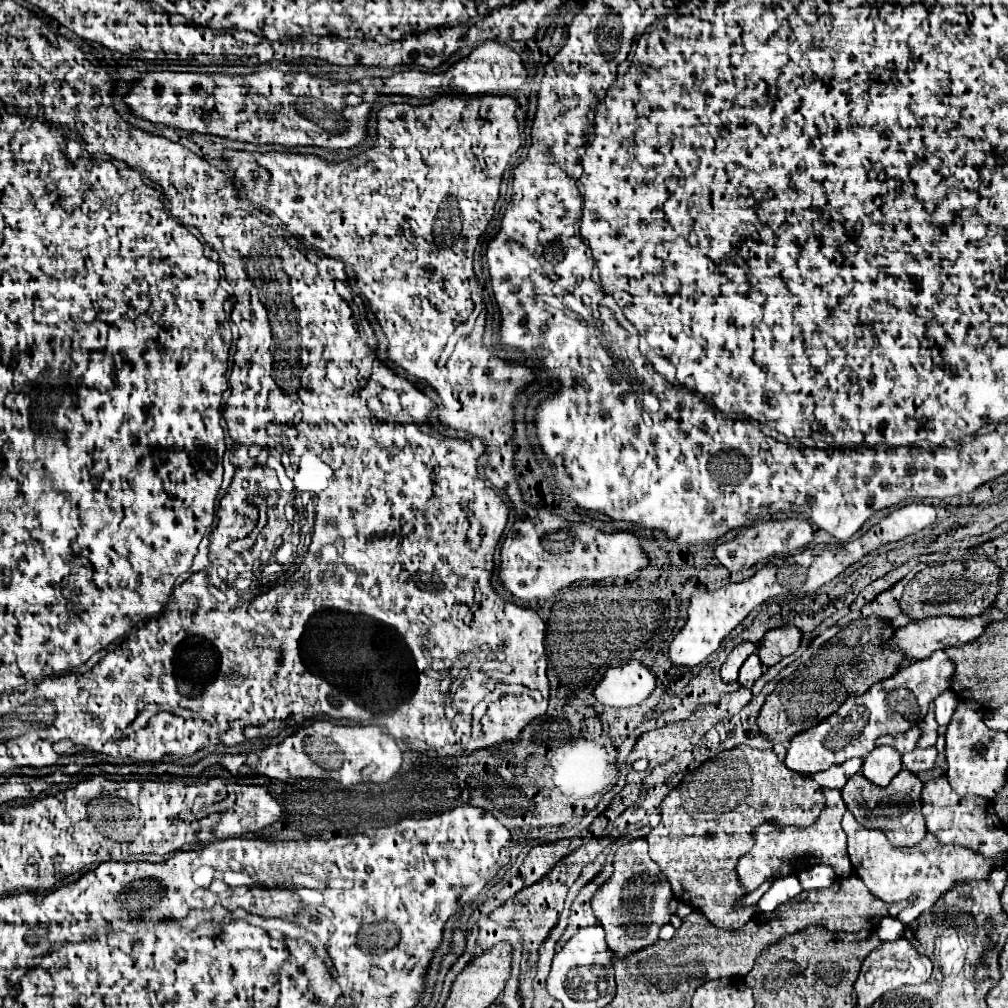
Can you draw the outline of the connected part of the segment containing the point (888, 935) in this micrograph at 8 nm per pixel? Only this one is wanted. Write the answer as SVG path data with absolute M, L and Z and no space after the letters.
M882 918L880 928L878 928L878 936L882 942L894 942L900 936L904 936L904 926L902 922L898 922L898 918Z

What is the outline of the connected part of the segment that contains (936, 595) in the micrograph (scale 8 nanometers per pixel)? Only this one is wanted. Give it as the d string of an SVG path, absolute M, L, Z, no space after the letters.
M972 558L962 562L946 562L940 566L928 566L916 574L916 578L906 586L902 596L902 610L916 620L930 616L976 616L994 606L1000 594L1000 574L1002 570L990 558Z

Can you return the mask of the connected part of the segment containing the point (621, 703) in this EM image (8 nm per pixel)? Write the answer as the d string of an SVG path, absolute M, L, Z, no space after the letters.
M630 662L620 668L608 668L594 696L604 706L630 708L644 702L656 688L656 674L640 662Z

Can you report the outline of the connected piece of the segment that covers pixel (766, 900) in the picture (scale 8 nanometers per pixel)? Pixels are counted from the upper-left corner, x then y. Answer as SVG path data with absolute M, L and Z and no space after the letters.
M788 874L788 876L780 876L772 888L760 898L758 902L758 912L760 914L768 914L772 912L778 904L786 902L786 900L792 900L794 896L798 896L802 892L802 886L798 882L798 876L796 874Z

